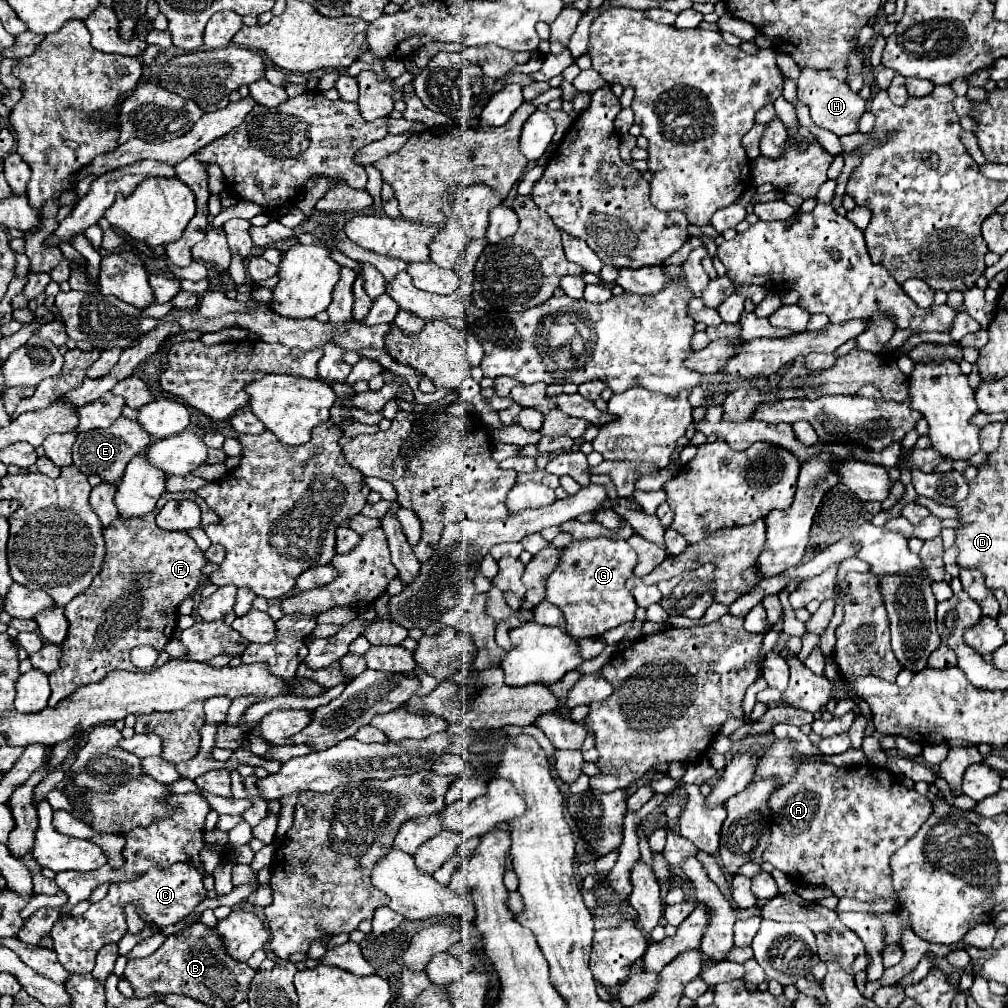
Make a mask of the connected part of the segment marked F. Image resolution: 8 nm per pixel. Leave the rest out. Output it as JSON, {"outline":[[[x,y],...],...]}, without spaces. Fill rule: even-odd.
{"outline":[[[155,507],[145,517],[129,517],[129,521],[121,521],[121,517],[117,517],[109,527],[105,527],[103,537],[105,537],[107,553],[101,571],[97,573],[93,583],[65,607],[65,617],[69,621],[69,635],[63,641],[65,651],[63,651],[61,667],[49,673],[49,683],[51,683],[49,707],[59,705],[61,699],[73,693],[73,689],[79,689],[81,685],[93,681],[101,681],[105,673],[141,671],[129,659],[129,651],[137,645],[151,645],[153,649],[157,649],[159,659],[155,661],[155,667],[161,667],[169,659],[163,647],[171,639],[177,627],[177,617],[179,617],[177,607],[195,591],[195,587],[203,577],[201,571],[209,561],[205,559],[205,553],[197,547],[197,543],[189,537],[187,531],[159,529],[155,523],[157,513],[159,509]]]}

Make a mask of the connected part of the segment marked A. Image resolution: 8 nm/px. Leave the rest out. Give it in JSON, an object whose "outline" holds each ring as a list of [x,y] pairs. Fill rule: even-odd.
{"outline":[[[805,763],[797,775],[771,795],[773,825],[771,845],[763,853],[775,869],[805,885],[829,887],[837,897],[851,897],[859,901],[875,901],[881,897],[897,897],[891,885],[889,857],[905,845],[931,815],[931,801],[915,789],[907,789],[889,769],[861,765],[861,767],[833,767],[827,763]]]}

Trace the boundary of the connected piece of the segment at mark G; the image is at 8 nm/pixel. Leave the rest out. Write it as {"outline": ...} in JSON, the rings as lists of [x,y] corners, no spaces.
{"outline":[[[593,537],[585,541],[571,541],[563,547],[561,561],[547,579],[547,601],[563,611],[567,619],[567,633],[571,637],[601,637],[607,629],[635,619],[637,603],[625,587],[635,565],[637,553],[633,553],[625,539]]]}

